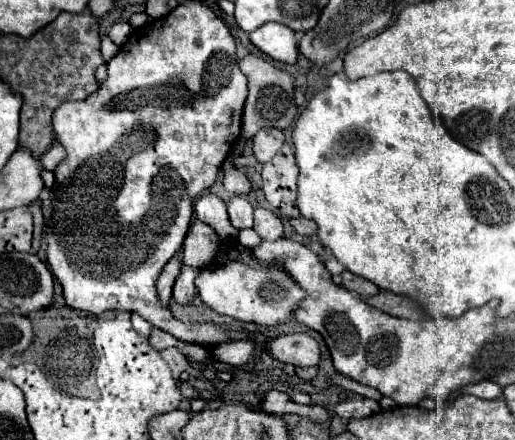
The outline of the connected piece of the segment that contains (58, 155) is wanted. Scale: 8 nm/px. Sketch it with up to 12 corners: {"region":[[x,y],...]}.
{"region":[[58,142],[40,156],[40,162],[46,170],[64,158]]}

